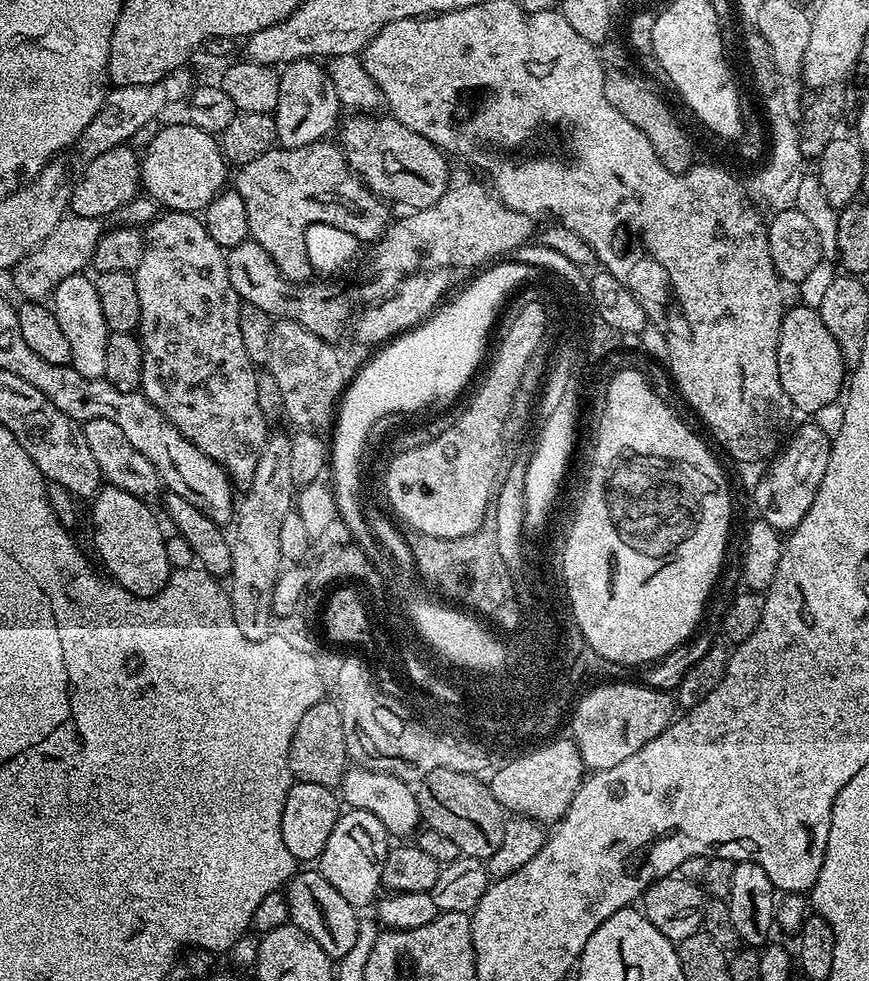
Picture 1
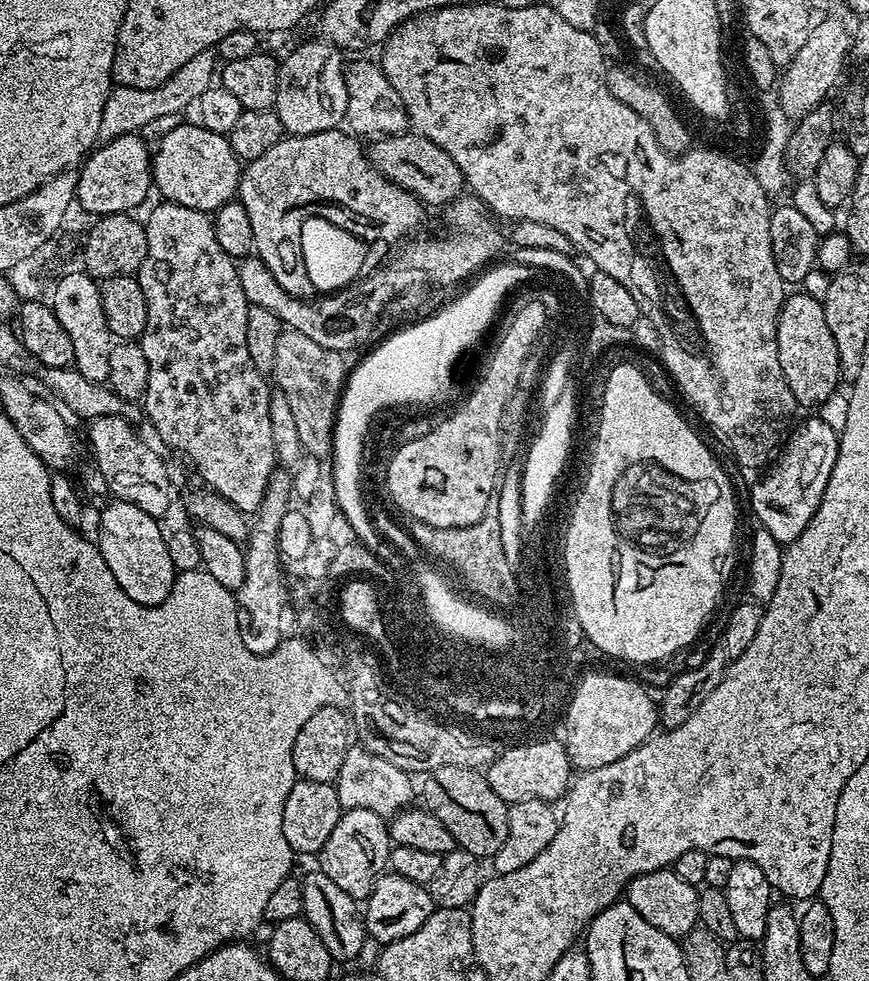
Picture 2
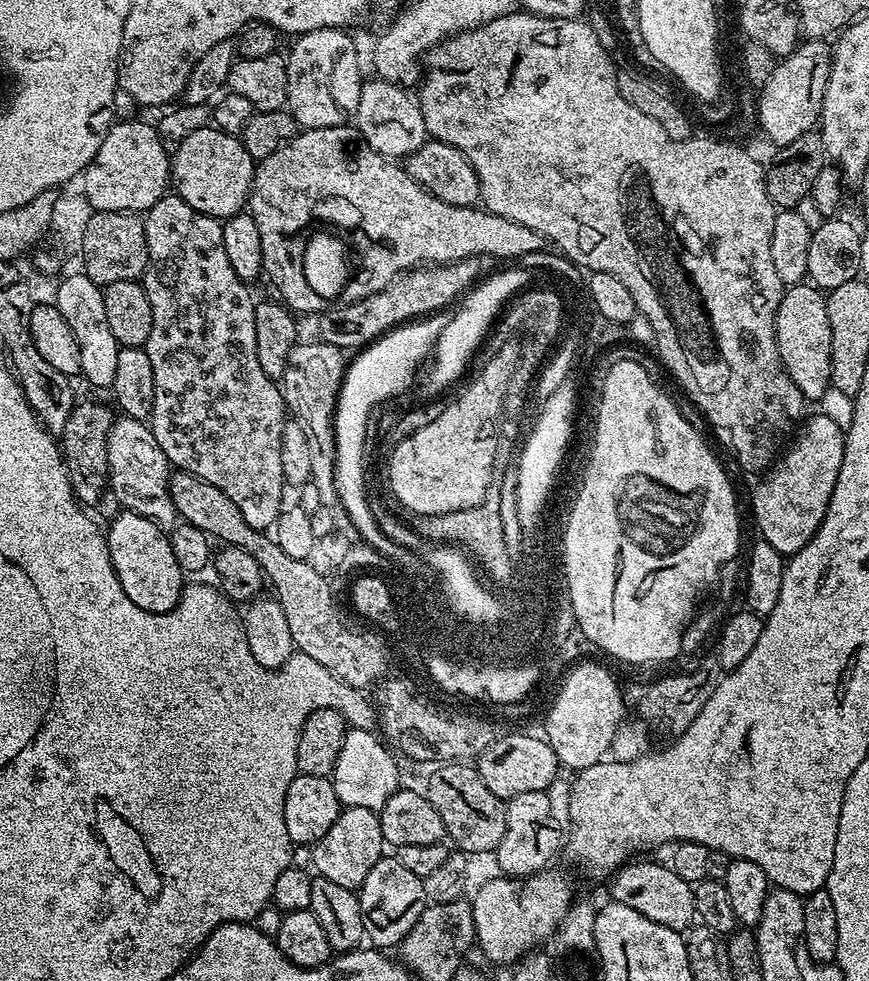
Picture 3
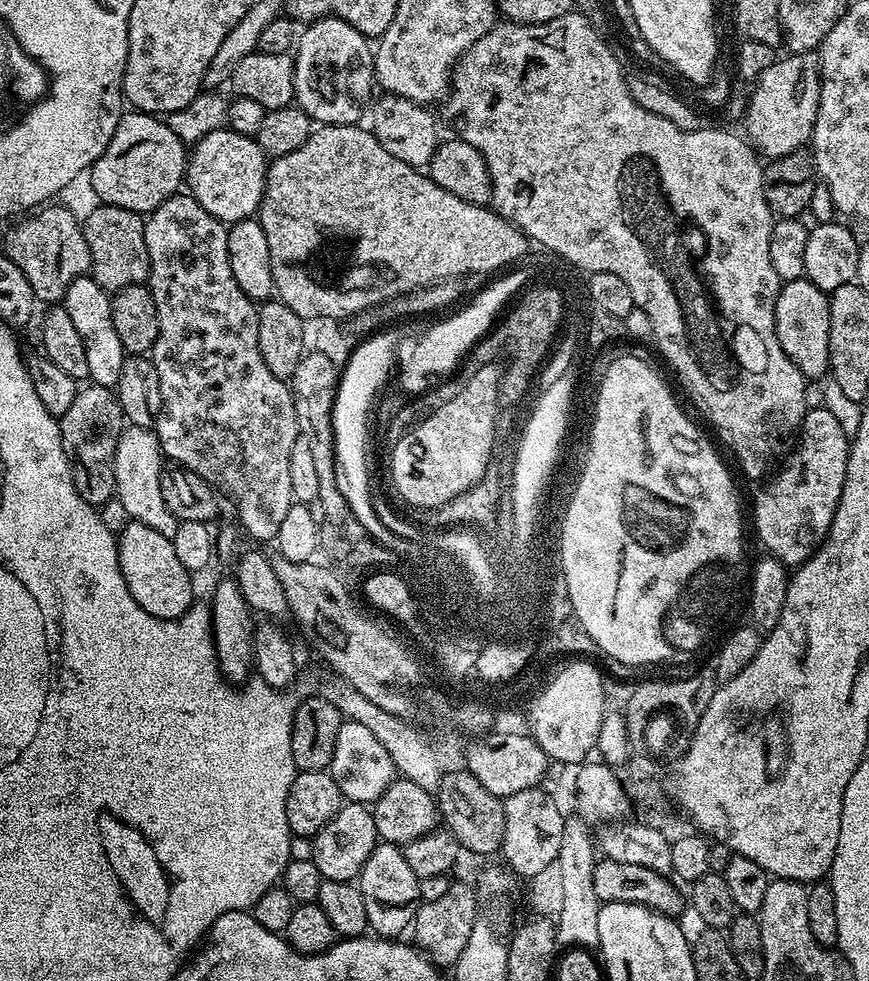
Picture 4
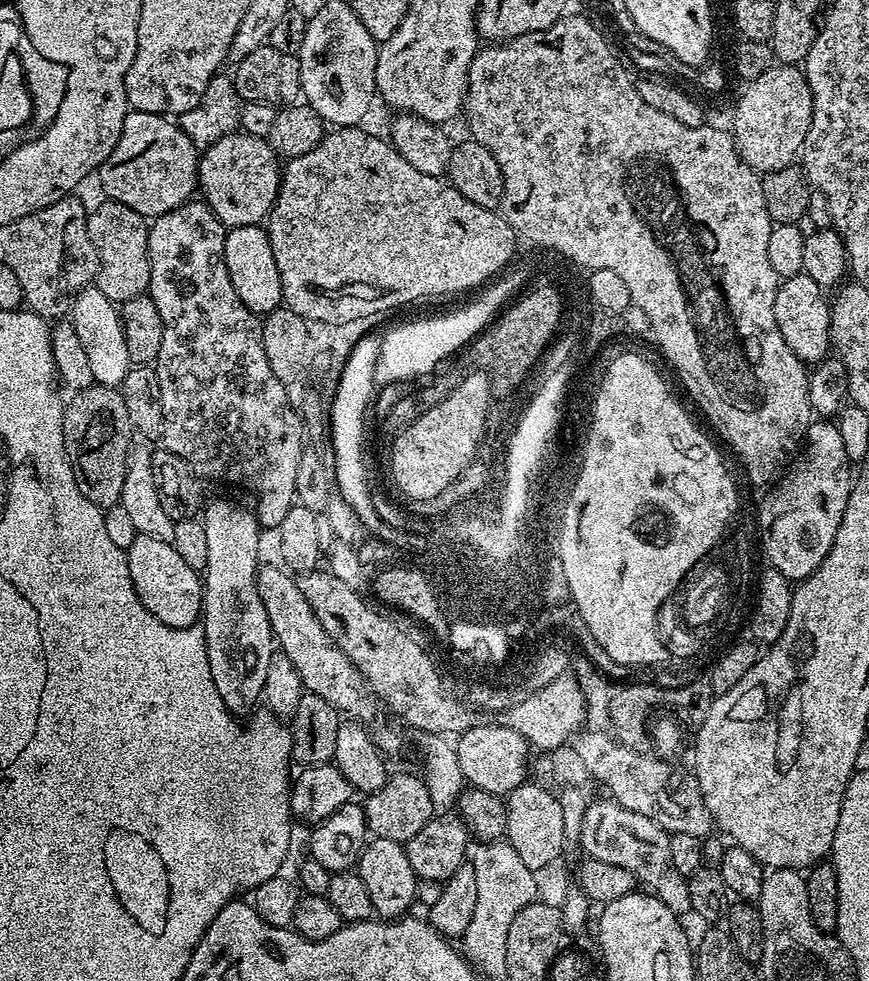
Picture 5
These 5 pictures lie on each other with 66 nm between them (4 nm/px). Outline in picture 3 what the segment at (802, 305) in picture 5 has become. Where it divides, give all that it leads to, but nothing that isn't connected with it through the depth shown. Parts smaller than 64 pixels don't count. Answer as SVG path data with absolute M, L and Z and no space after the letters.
M801 282L785 287L784 296L780 299L780 305L776 311L776 345L782 366L786 374L790 374L790 382L798 386L805 401L819 402L822 394L832 387L832 375L830 374L830 314L828 313L828 301L825 293L820 288L808 282Z

